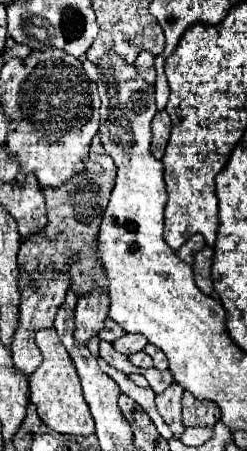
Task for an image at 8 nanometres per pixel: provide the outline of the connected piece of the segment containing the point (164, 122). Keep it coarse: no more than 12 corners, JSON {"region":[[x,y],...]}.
{"region":[[157,112],[151,122],[151,152],[163,158],[171,120],[169,114]]}

